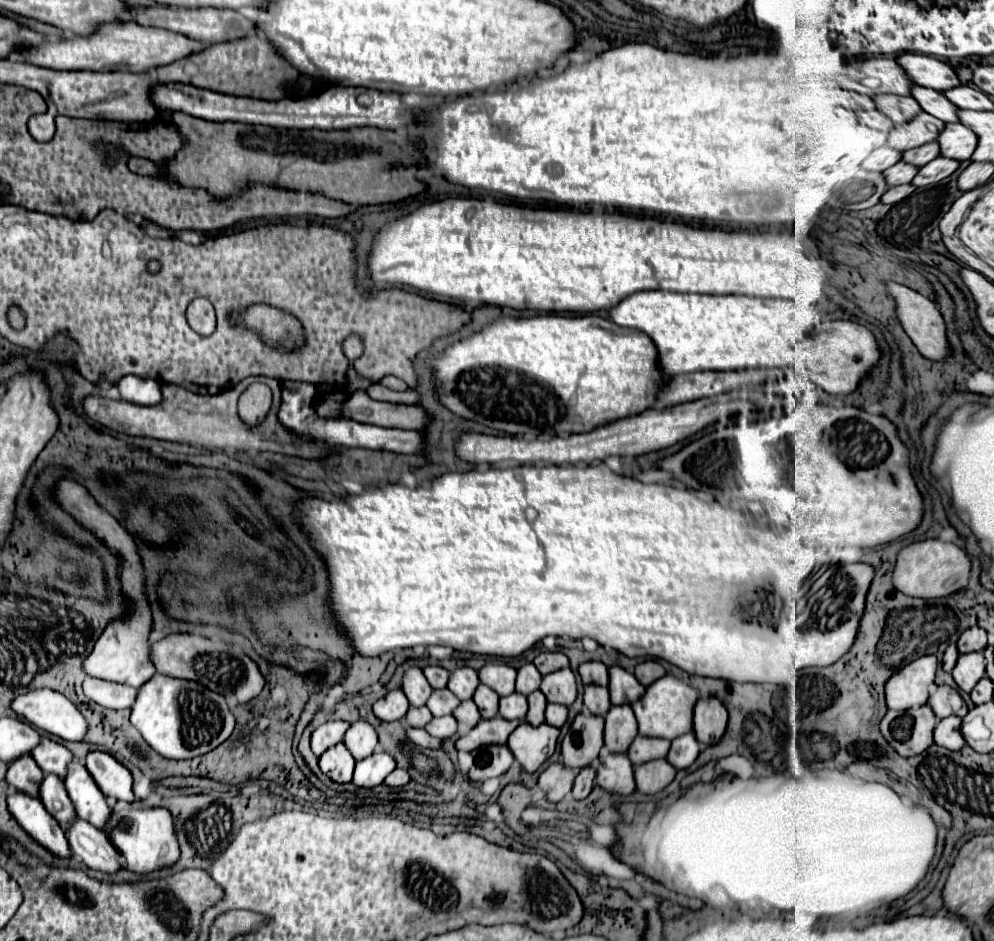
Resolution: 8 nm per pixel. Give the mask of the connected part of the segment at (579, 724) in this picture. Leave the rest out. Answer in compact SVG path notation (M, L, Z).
M577 714L569 734L563 738L563 764L569 768L585 768L597 760L603 746L603 718Z

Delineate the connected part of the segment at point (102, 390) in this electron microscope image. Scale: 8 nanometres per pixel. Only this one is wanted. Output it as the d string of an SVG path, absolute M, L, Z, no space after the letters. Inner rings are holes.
M101 378L99 383L95 382L95 388L97 388L97 392L101 394L101 396L107 396L107 398L119 398L119 392L117 392L117 388L113 386L110 382L106 379Z

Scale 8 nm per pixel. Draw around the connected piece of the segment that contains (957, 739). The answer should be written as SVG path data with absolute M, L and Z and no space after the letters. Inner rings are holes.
M949 716L949 718L943 718L937 722L935 730L933 730L933 740L935 744L939 746L945 746L949 750L959 750L965 746L965 740L961 736L961 718L957 716Z

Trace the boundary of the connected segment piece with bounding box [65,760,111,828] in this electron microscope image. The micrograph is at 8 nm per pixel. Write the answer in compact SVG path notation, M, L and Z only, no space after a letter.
M77 760L69 762L67 776L65 776L65 788L73 802L77 816L97 828L103 828L111 814L111 808L107 806L105 796L101 794L93 778L89 778L89 772L85 770L81 762Z

